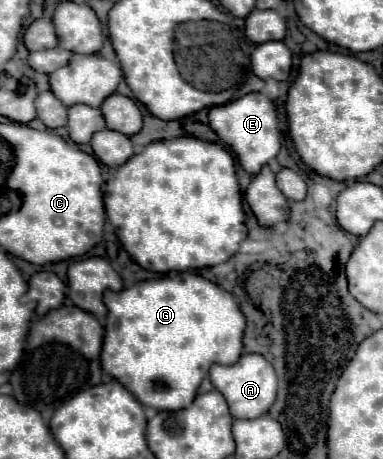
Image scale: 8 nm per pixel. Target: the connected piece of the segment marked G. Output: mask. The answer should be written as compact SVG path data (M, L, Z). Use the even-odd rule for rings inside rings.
M170 272L170 275L158 279L140 281L118 293L107 290L104 303L108 307L108 315L102 369L126 385L126 389L130 389L130 393L134 393L134 397L138 397L138 401L146 407L154 407L158 411L178 411L190 407L202 379L210 371L210 365L232 365L242 355L246 317L234 295L195 272Z

